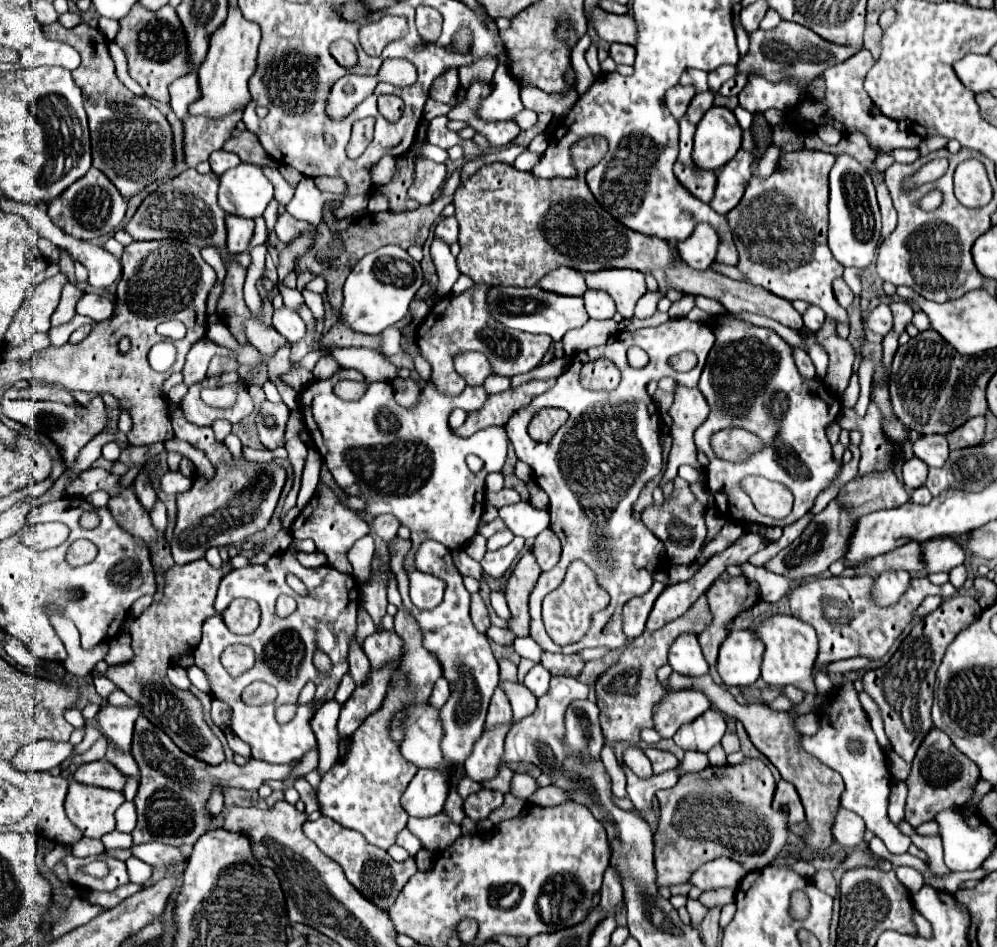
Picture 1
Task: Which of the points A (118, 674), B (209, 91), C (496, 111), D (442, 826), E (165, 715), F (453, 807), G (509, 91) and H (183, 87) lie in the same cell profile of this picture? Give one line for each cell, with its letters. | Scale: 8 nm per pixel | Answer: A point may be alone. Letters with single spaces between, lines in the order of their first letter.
A E
B
C G
D
F
H

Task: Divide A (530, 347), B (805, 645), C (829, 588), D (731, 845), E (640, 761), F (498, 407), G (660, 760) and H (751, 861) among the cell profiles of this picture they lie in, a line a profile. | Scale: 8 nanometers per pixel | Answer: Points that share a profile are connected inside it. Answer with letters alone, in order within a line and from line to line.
A
B
C
D H
E
F
G

